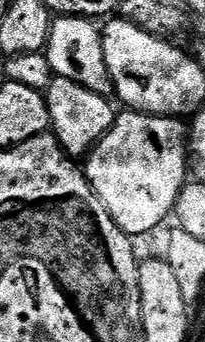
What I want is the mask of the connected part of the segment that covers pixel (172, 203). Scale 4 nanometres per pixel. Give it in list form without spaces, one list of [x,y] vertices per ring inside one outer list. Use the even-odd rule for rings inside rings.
[[[132,109],[118,114],[113,128],[107,132],[96,147],[89,152],[83,163],[85,176],[111,213],[111,217],[126,235],[138,237],[153,231],[165,218],[174,214],[177,198],[187,182],[187,127],[177,117],[146,115]]]

